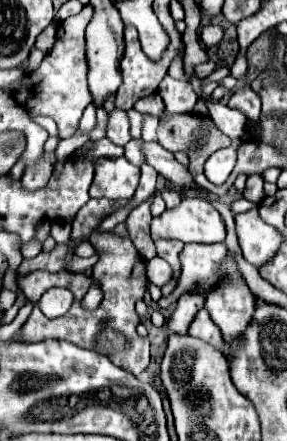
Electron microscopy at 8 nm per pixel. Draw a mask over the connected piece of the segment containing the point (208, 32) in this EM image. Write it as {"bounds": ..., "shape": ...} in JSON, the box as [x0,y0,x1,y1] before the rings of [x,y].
{"bounds":[200,24,222,47],"shape":[[[208,24],[202,27],[202,33],[200,33],[200,39],[204,41],[204,45],[206,47],[212,47],[212,45],[216,45],[216,43],[220,43],[220,39],[222,39],[222,29],[218,27],[218,25]]]}

